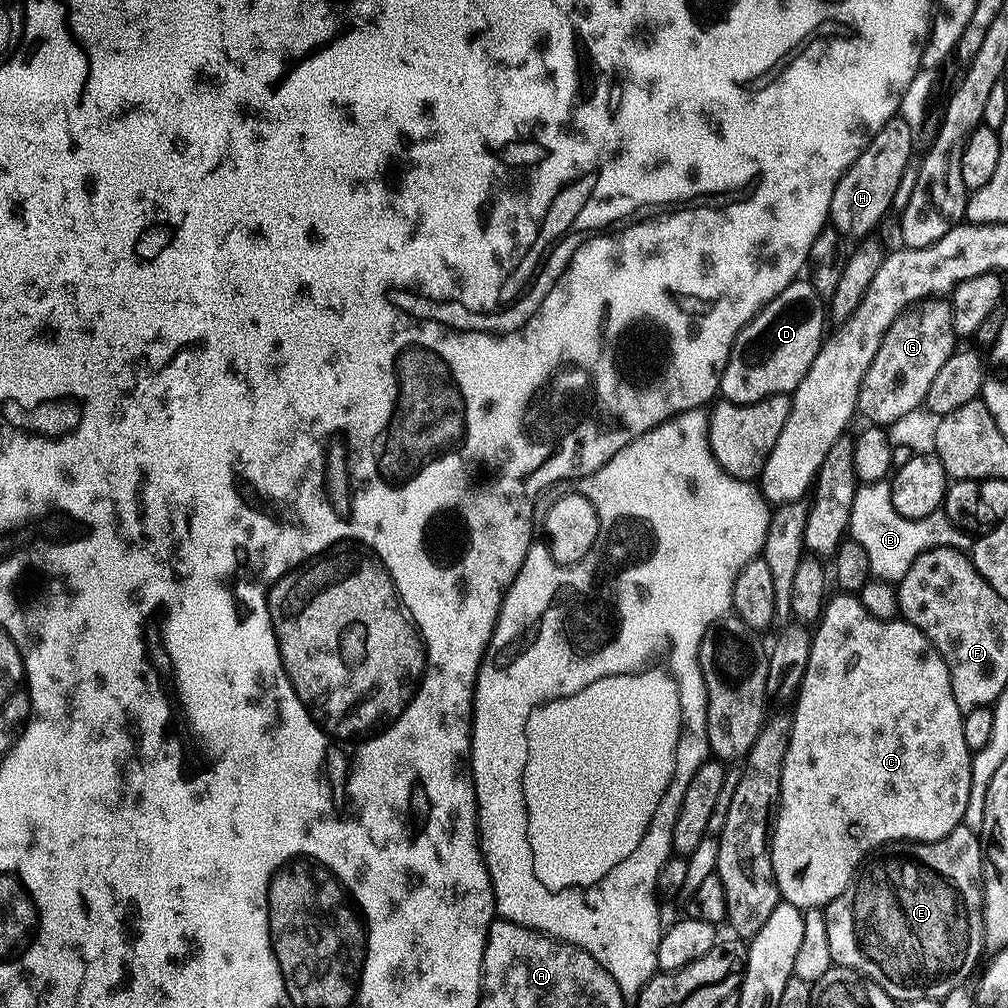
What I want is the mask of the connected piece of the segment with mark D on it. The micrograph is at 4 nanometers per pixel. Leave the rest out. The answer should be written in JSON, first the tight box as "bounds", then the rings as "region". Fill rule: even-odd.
{"bounds":[719,279,826,404],"region":[[[807,279],[793,280],[790,286],[786,286],[786,290],[782,290],[769,304],[765,304],[738,334],[728,365],[720,379],[719,395],[725,400],[731,400],[733,404],[753,404],[768,396],[795,392],[826,339],[824,324],[826,325],[826,304],[821,294]]]}

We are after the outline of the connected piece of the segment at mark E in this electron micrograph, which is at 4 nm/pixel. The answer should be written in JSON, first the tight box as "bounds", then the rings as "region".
{"bounds":[824,822,985,1002],"region":[[[963,822],[946,838],[938,838],[929,844],[919,842],[897,842],[885,846],[869,855],[862,867],[852,878],[852,884],[838,894],[824,908],[826,918],[826,934],[830,937],[830,958],[837,968],[849,968],[851,972],[858,972],[865,980],[882,989],[890,999],[897,1002],[911,1000],[929,1000],[939,1002],[946,999],[952,992],[957,991],[968,980],[968,975],[976,968],[980,960],[980,951],[985,951],[984,942],[984,845],[977,829],[968,828]]]}

